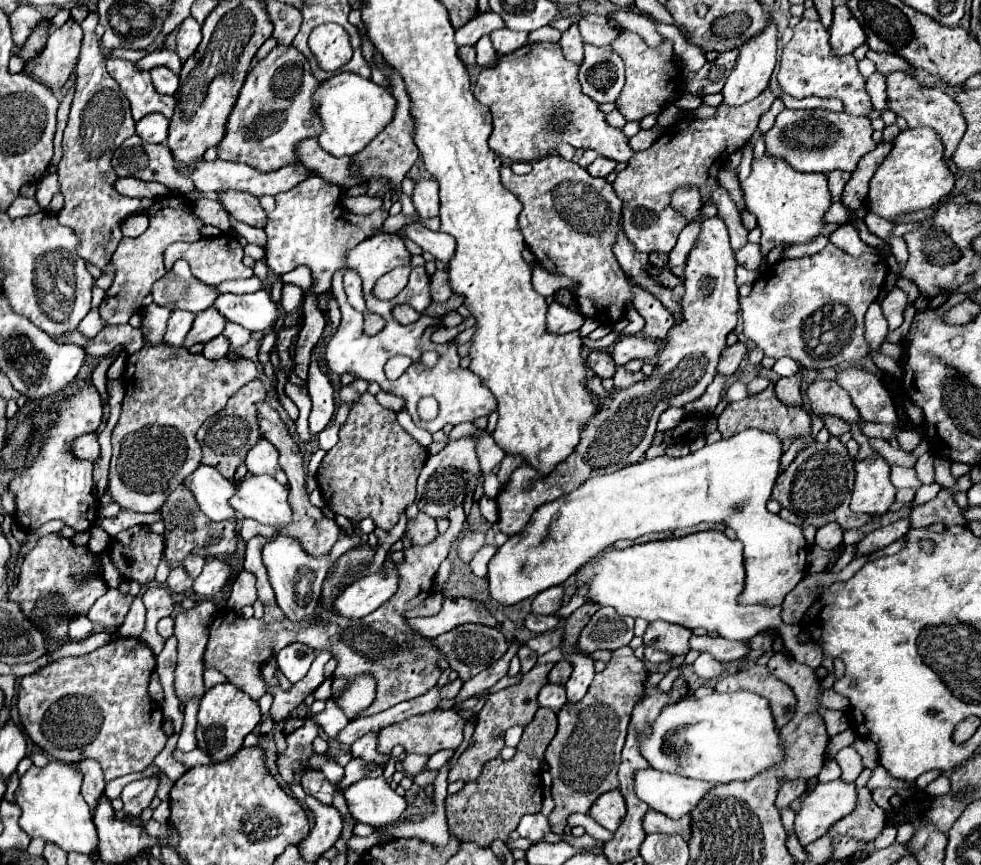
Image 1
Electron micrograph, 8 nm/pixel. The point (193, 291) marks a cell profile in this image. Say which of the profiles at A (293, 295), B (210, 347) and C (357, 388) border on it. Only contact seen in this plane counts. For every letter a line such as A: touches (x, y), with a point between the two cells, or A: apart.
A: apart
B: apart
C: apart

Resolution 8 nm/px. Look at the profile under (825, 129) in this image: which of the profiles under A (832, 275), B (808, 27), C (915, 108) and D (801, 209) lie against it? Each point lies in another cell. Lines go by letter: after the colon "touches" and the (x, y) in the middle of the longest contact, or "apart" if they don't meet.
A: apart
B: touches (854, 115)
C: apart
D: touches (794, 167)

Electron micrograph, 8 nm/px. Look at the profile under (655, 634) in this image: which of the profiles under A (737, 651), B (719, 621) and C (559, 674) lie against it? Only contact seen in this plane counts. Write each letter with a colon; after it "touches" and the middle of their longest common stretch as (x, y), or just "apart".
A: touches (688, 642)
B: touches (671, 623)
C: apart

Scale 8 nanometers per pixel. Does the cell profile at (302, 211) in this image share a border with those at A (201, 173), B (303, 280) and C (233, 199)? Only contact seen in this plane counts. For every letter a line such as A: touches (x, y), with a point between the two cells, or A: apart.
A: touches (297, 185)
B: touches (309, 271)
C: touches (266, 220)

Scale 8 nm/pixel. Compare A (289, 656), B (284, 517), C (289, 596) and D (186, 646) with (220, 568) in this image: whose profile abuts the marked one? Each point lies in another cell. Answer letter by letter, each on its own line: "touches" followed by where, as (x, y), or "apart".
A: apart
B: apart
C: apart
D: touches (205, 598)

